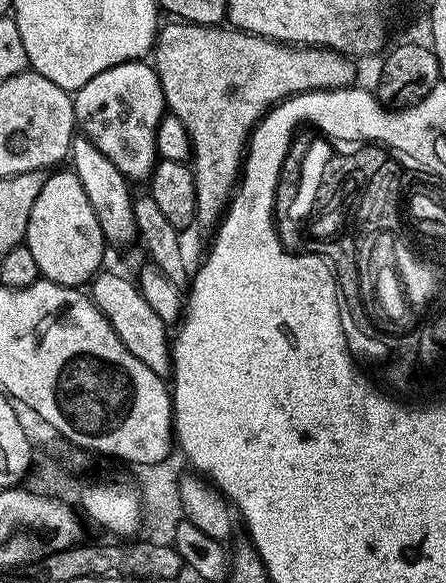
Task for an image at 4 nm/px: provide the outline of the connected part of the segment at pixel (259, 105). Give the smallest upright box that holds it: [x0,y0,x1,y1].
[153,23,355,230]

